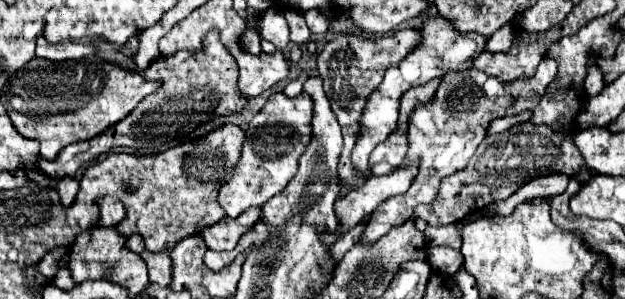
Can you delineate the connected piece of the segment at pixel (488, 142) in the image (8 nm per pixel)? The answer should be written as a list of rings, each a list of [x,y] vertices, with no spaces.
[[[523,122],[515,124],[513,128],[501,134],[487,136],[473,154],[473,160],[467,164],[467,168],[441,180],[439,194],[431,204],[415,208],[415,218],[423,218],[429,226],[455,224],[455,220],[469,216],[471,208],[479,210],[493,202],[507,200],[519,186],[547,174],[567,174],[569,178],[575,178],[579,184],[585,184],[597,172],[587,168],[581,160],[581,154],[573,144],[573,134],[575,126],[559,126],[557,132],[553,132],[553,128],[545,124],[541,126]]]

